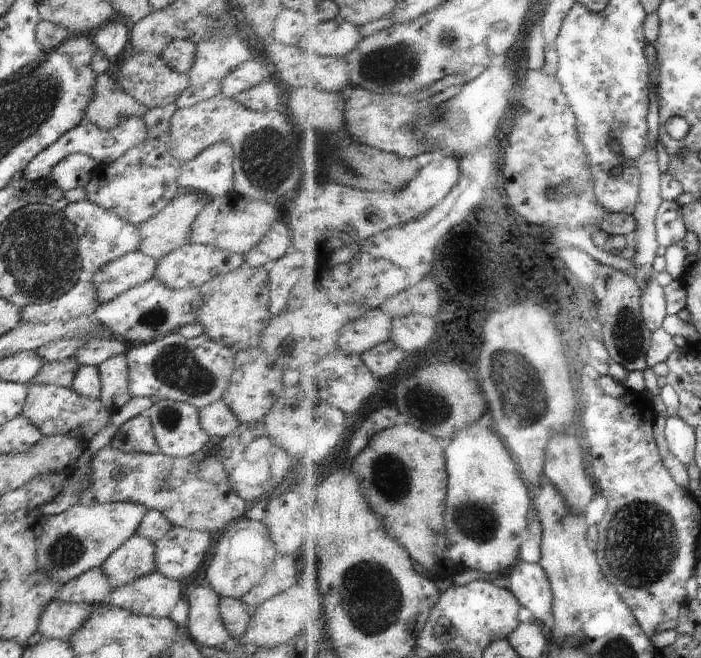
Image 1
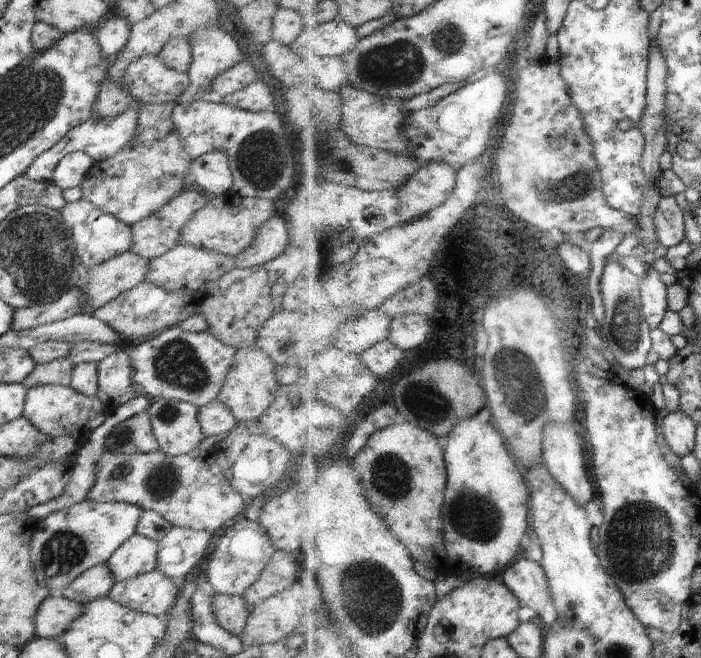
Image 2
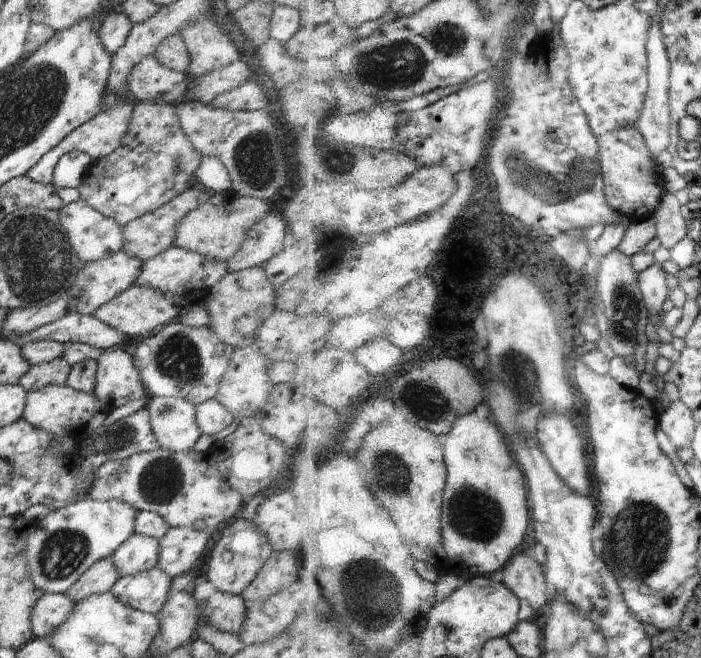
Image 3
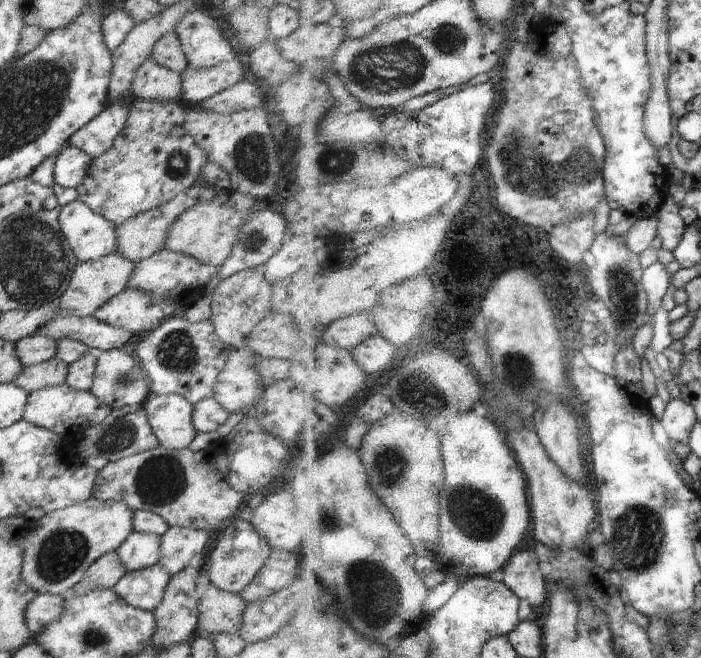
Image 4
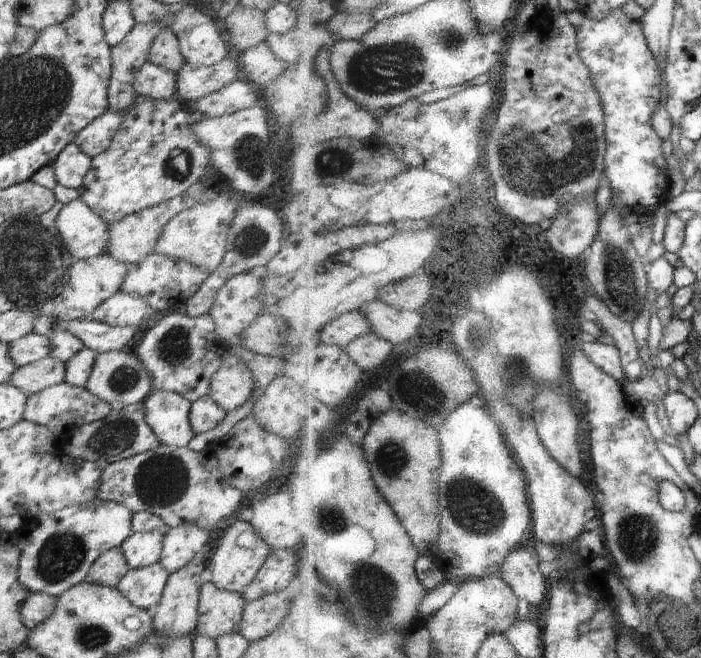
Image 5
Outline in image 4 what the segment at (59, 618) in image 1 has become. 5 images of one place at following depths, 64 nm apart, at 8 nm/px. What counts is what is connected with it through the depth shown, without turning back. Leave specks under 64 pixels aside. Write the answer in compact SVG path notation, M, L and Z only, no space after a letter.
M38 593L26 606L24 618L31 632L36 635L50 622L56 622L64 612L64 597L50 593Z

